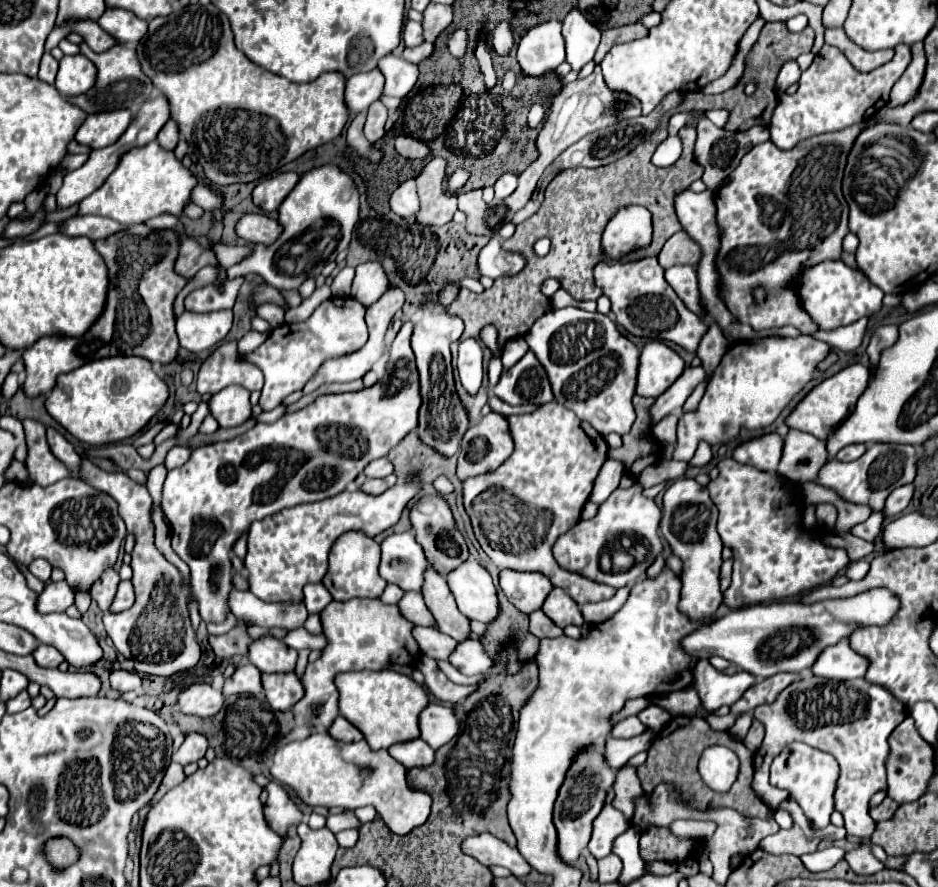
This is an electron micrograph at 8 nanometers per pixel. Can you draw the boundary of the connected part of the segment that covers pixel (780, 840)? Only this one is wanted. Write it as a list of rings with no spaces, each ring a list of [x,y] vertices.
[[[788,798],[784,800],[778,808],[784,808],[786,812],[790,810],[790,816],[794,820],[794,826],[789,830],[780,829],[776,834],[766,836],[762,839],[759,847],[770,854],[794,854],[802,856],[808,852],[816,852],[816,846],[822,840],[840,840],[847,836],[845,828],[838,826],[826,826],[820,832],[810,830],[806,816],[802,814],[802,808],[798,806],[796,800]]]

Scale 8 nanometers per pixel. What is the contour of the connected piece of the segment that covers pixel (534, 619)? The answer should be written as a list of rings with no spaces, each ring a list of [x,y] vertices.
[[[542,610],[530,614],[530,632],[538,638],[558,638],[564,634],[564,630],[556,626]]]

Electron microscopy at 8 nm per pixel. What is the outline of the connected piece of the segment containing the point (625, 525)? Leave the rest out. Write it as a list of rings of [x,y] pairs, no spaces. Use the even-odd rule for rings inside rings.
[[[636,484],[628,490],[616,488],[610,494],[610,498],[604,504],[600,504],[598,514],[594,518],[580,520],[574,528],[570,528],[566,534],[562,534],[556,540],[556,544],[552,546],[552,554],[554,554],[554,560],[558,562],[558,566],[562,566],[564,570],[576,572],[576,574],[580,574],[588,580],[594,580],[594,582],[602,582],[602,584],[608,584],[608,586],[622,588],[626,584],[634,584],[636,580],[640,580],[644,570],[662,552],[662,540],[658,536],[658,522],[660,522],[660,508],[654,504],[654,500],[642,496],[642,486],[640,484]],[[628,534],[634,534],[636,538],[642,540],[642,544],[648,550],[646,558],[642,562],[632,564],[628,570],[618,570],[618,572],[602,570],[600,558],[602,558],[602,552],[606,552],[604,548],[614,544],[614,538],[628,536]]]

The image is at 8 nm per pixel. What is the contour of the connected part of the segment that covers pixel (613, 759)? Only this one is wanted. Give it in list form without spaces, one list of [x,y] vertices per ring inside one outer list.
[[[646,730],[644,734],[640,734],[638,738],[632,738],[632,740],[620,740],[620,738],[608,738],[606,740],[606,760],[610,762],[610,766],[614,770],[618,770],[620,766],[624,766],[632,756],[636,756],[638,752],[642,750],[648,750],[650,748],[650,742],[654,740],[654,732]]]

